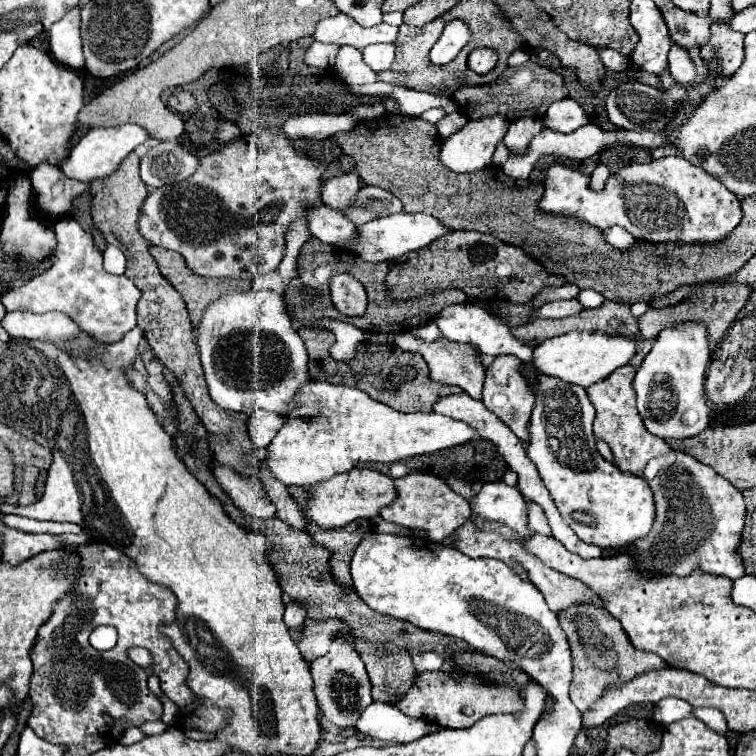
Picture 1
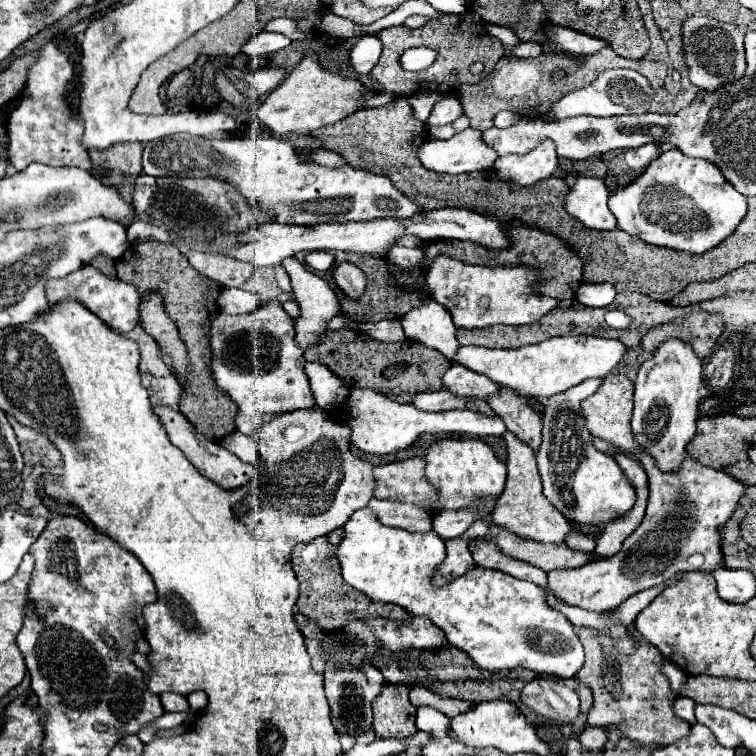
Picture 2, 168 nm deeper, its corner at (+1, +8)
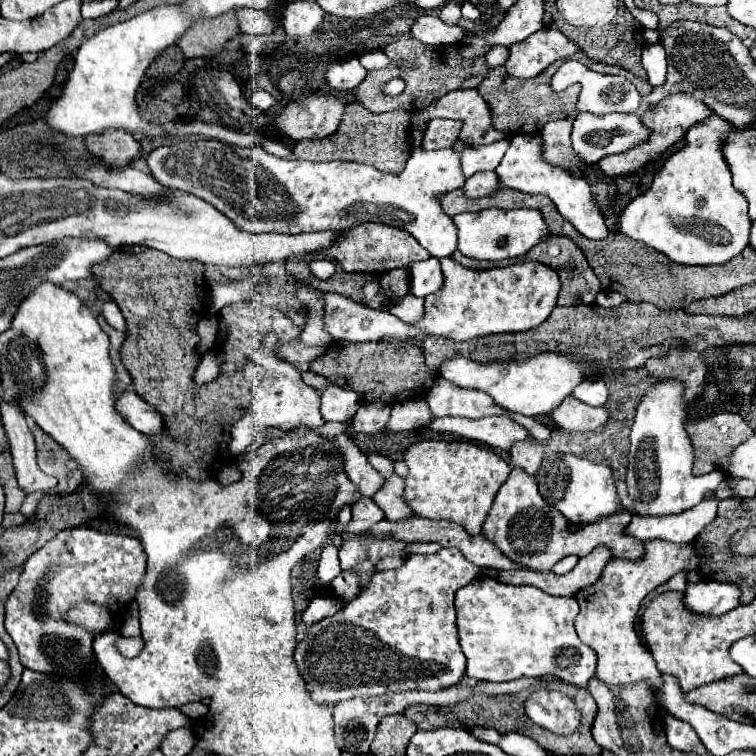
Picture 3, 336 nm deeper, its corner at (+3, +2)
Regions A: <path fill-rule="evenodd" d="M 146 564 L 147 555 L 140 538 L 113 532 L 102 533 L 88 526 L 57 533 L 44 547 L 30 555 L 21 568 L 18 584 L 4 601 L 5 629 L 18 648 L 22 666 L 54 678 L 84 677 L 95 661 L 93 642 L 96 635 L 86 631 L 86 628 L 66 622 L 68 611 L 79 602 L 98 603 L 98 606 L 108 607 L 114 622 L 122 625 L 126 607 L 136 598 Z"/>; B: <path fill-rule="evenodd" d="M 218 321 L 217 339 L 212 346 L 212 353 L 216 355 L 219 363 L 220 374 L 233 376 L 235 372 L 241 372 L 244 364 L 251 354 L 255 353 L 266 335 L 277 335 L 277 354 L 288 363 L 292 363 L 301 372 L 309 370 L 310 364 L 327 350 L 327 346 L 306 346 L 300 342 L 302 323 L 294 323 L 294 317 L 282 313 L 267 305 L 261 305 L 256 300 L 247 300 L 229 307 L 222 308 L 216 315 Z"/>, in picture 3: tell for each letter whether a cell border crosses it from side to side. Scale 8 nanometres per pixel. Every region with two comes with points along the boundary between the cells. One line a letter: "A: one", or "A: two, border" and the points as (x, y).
A: one
B: one

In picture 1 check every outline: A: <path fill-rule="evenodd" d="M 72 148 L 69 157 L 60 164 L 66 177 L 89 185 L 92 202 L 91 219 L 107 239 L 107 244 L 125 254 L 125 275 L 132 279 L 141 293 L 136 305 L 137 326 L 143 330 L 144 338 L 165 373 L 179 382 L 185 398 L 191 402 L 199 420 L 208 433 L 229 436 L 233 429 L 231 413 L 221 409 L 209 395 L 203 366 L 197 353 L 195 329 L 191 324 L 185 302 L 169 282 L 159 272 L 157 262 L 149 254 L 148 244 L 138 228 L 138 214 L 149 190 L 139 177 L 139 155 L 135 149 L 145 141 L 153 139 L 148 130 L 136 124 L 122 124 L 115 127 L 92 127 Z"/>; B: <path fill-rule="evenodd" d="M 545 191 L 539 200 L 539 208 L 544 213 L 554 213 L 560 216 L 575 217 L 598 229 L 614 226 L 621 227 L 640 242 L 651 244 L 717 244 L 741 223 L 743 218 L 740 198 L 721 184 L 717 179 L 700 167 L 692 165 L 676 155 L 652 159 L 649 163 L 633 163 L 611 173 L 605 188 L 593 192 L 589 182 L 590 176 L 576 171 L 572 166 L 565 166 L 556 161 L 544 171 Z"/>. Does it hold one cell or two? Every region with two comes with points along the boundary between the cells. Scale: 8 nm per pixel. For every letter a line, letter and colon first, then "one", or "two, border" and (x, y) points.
A: two, border (135, 151), (131, 151), (110, 174), (94, 178), (89, 184)
B: one

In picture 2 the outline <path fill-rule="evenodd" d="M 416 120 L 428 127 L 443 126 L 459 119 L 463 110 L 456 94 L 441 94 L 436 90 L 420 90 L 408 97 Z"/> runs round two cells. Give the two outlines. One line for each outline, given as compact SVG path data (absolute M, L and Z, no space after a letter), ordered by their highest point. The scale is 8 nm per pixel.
M420 90L419 93L409 96L408 100L416 120L427 124L430 112L432 112L432 106L436 104L436 101L440 100L441 96L442 94L436 92L436 90Z
M443 94L440 100L432 106L432 112L427 120L427 126L443 126L453 123L463 114L461 103L456 94Z

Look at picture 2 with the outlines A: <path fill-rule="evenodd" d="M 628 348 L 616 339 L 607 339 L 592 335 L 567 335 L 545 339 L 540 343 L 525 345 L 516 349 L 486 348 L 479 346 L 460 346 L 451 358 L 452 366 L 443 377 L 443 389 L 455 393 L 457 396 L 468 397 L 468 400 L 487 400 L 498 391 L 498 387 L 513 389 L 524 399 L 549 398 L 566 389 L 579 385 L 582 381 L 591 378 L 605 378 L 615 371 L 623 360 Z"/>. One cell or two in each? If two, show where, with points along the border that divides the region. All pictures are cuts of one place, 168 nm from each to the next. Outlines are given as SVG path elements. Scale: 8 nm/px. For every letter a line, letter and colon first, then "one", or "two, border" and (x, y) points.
A: two, border (452, 363), (454, 361), (461, 363), (473, 371), (488, 376), (499, 385)

